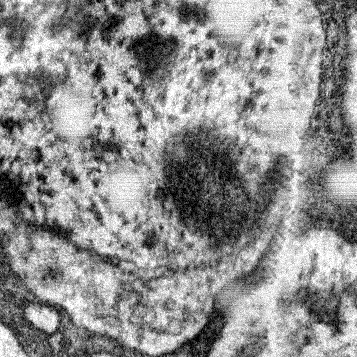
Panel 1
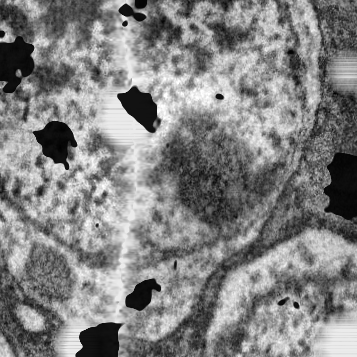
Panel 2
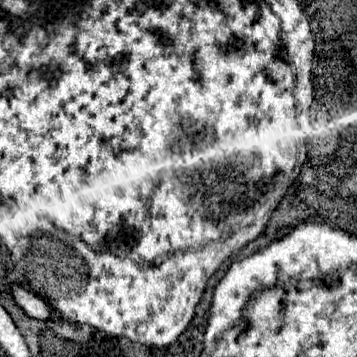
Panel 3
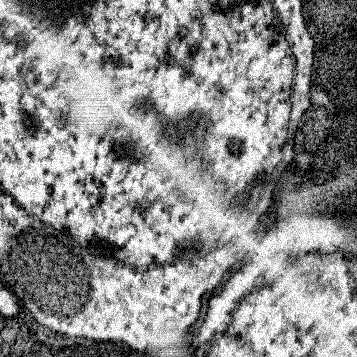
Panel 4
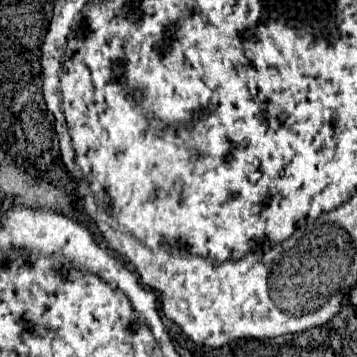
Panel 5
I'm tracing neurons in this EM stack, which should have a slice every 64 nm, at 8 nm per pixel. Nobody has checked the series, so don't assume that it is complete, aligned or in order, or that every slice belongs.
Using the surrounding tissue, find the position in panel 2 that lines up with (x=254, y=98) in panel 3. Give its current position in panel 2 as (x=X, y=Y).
(x=256, y=86)

